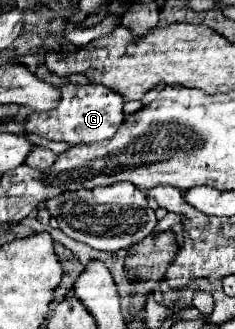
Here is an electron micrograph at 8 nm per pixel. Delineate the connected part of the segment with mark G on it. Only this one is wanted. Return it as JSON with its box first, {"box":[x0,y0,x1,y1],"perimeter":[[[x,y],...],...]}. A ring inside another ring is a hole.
{"box":[23,82,125,144],"perimeter":[[[69,82],[57,88],[61,92],[59,104],[47,112],[31,110],[23,124],[25,134],[37,134],[47,140],[59,140],[67,144],[81,144],[81,142],[101,142],[101,140],[111,138],[117,132],[119,124],[125,118],[125,112],[123,112],[125,100],[119,94],[111,92],[109,88],[101,84],[71,84]]]}

